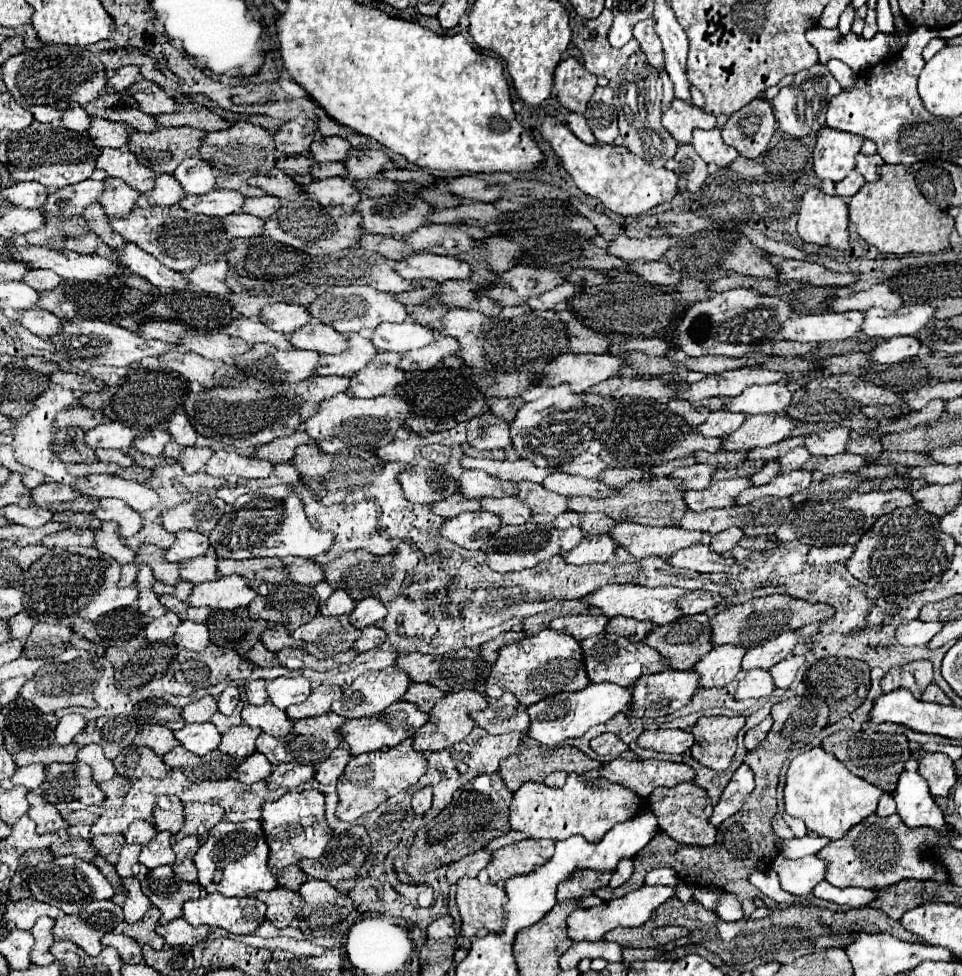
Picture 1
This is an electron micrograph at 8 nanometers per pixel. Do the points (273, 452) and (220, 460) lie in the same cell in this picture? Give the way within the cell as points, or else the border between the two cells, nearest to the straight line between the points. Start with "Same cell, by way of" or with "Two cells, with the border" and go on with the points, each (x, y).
Two cells, with the border (252, 457), (255, 459), (270, 461), (274, 466)

